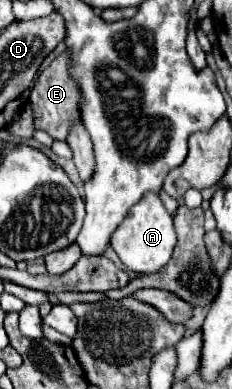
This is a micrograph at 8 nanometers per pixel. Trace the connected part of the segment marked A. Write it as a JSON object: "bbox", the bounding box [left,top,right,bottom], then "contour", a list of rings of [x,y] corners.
{"bbox":[112,194,176,274],"contour":[[[146,194],[142,202],[134,204],[120,224],[120,228],[112,236],[112,248],[124,266],[138,274],[154,274],[162,270],[172,258],[172,250],[176,246],[176,232],[172,226],[172,216],[166,212],[158,194]]]}

